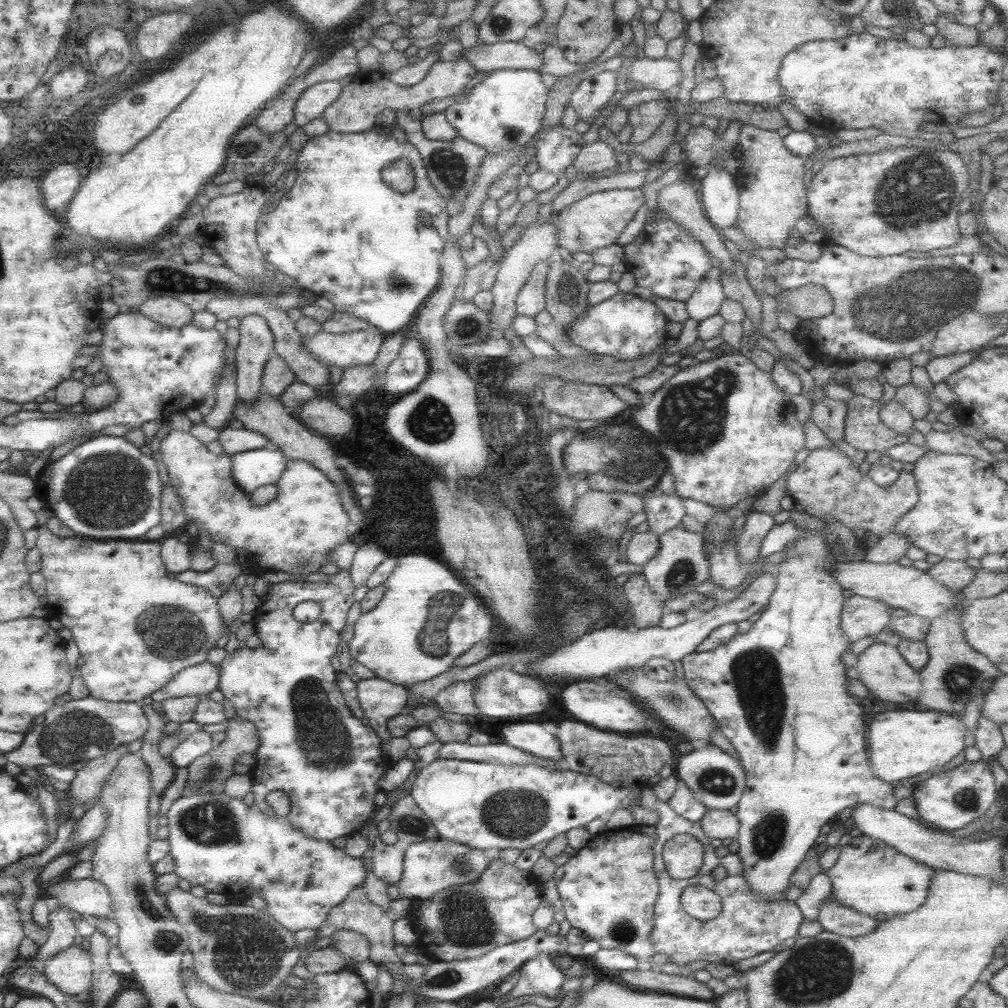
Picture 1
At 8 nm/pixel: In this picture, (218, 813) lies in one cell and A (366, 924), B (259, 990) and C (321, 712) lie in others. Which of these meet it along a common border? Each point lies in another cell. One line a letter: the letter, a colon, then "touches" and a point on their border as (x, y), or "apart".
A: touches (340, 901)
B: touches (277, 923)
C: touches (302, 832)

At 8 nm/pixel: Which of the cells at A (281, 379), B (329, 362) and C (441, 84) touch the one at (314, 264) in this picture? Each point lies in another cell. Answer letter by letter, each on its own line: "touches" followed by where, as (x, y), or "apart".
A: apart
B: touches (378, 329)
C: touches (349, 132)

